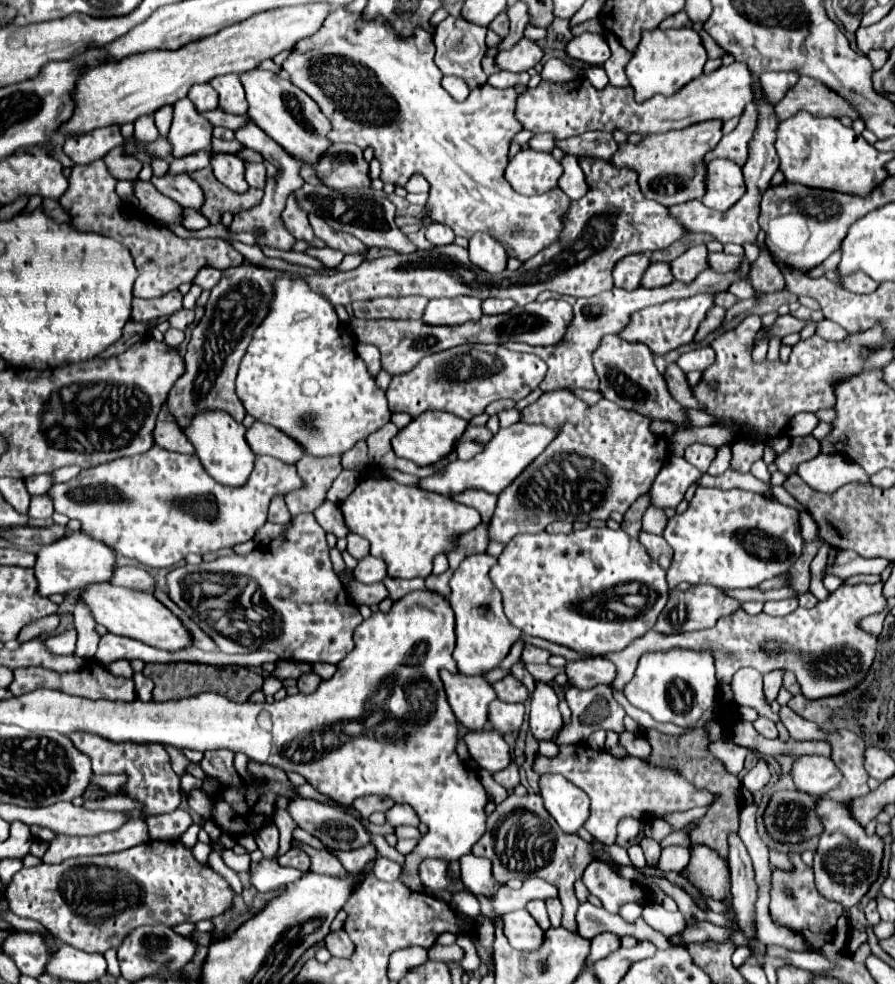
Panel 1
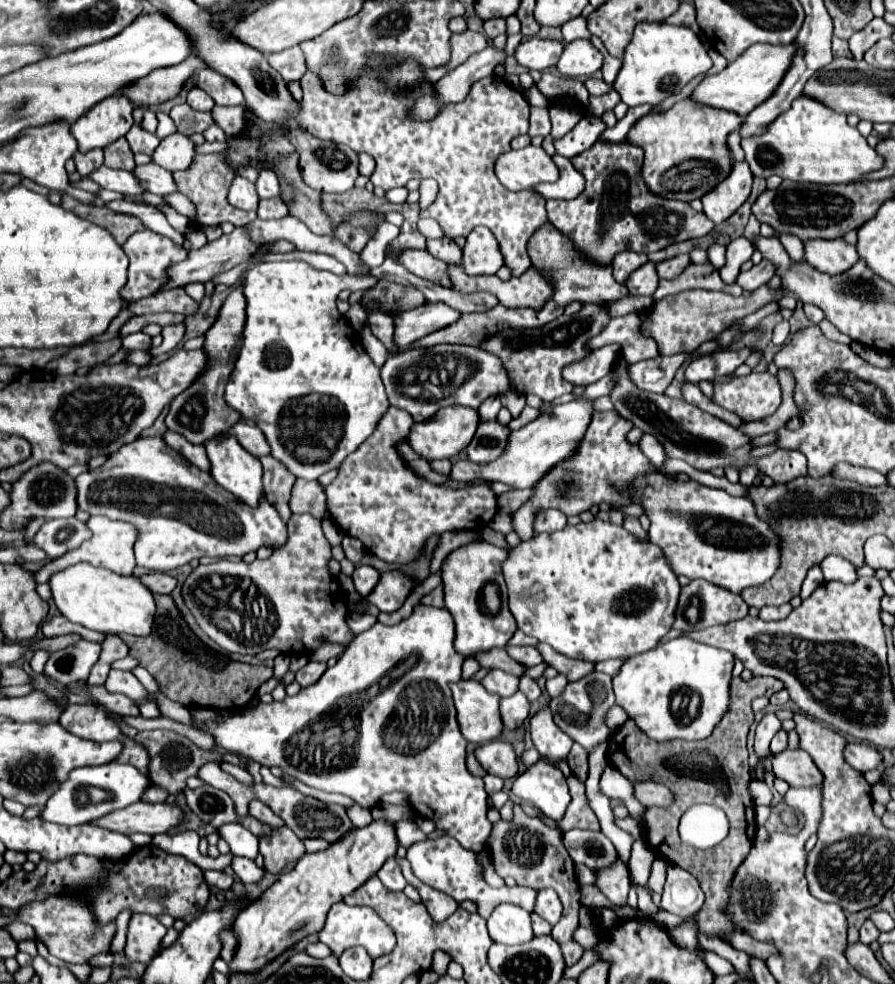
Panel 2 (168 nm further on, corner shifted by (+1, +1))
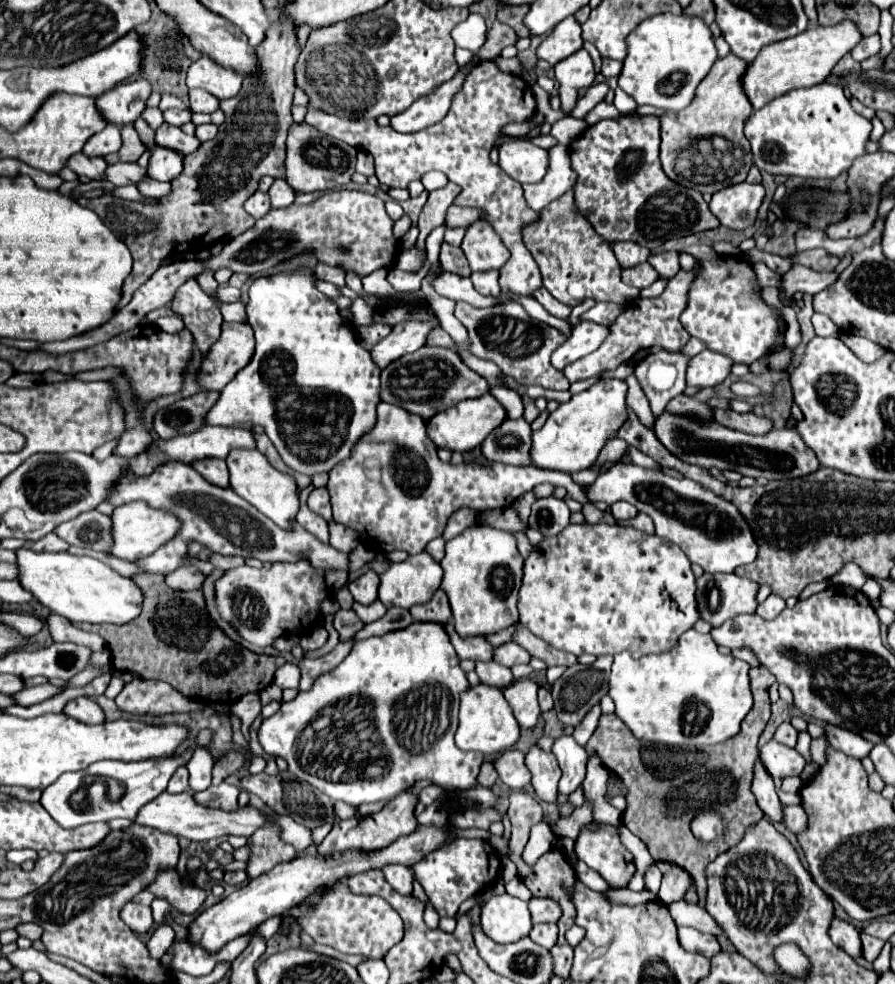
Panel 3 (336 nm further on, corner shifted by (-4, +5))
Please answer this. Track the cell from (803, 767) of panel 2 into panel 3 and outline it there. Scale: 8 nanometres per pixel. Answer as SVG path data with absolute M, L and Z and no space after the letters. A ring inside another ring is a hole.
M770 740L760 750L760 756L764 758L768 774L774 776L774 778L800 776L802 770L804 770L804 766L806 766L806 758L796 748L782 746L782 744L774 742L774 740Z

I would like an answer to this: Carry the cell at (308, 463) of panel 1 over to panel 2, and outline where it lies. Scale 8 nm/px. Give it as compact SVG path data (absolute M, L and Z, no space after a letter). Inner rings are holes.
M297 480L293 486L291 502L289 502L293 514L311 514L317 520L323 520L327 516L327 500L325 490L319 486L317 480Z

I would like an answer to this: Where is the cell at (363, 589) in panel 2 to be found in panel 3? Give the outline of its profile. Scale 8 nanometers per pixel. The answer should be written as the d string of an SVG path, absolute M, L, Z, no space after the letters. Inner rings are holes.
M368 570L360 578L350 582L348 588L354 600L358 600L360 604L370 604L378 598L378 584L380 584L380 576L374 570Z

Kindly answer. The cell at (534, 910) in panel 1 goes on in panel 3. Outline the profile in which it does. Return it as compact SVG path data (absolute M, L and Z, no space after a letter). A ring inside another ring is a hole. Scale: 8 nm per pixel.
M534 924L530 938L534 942L538 942L540 946L546 946L550 950L558 938L558 926L556 924Z

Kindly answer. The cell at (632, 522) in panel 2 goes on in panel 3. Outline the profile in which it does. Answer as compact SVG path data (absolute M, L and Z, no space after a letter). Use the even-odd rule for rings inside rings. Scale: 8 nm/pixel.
M614 502L610 506L610 510L612 510L616 520L632 520L638 514L638 510L632 504L628 504L628 502Z

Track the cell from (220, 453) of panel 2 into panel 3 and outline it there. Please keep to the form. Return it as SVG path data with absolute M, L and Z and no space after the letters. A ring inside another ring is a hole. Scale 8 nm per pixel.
M236 448L226 458L228 472L230 472L230 488L248 500L254 508L258 508L264 516L268 516L272 522L276 522L282 528L288 528L288 520L292 520L298 512L298 496L294 480L288 474L278 472L270 466L264 454L250 452L246 448Z

